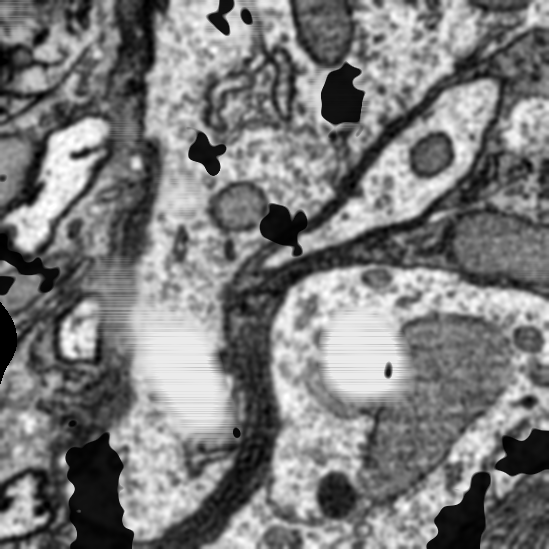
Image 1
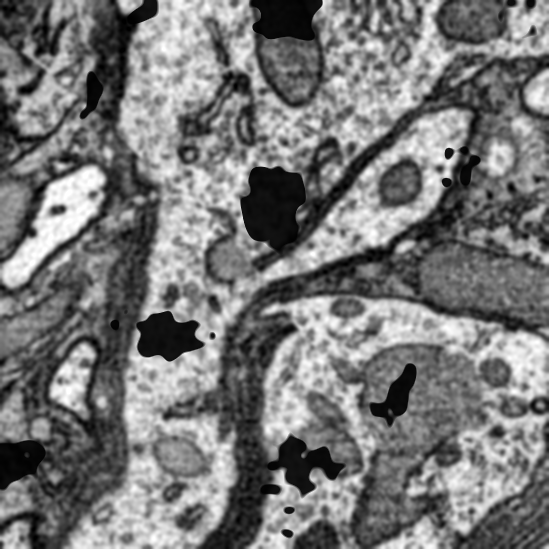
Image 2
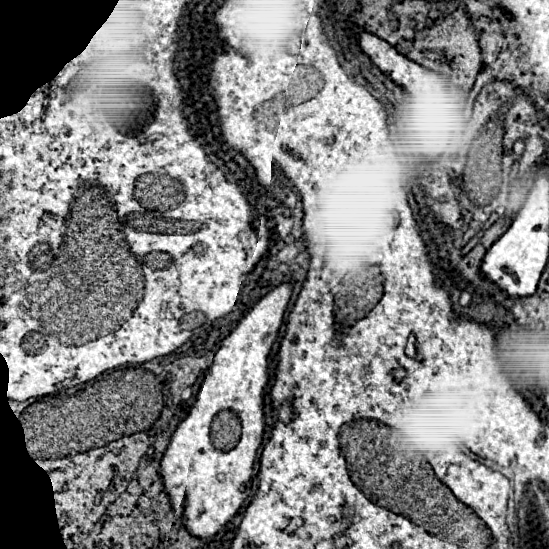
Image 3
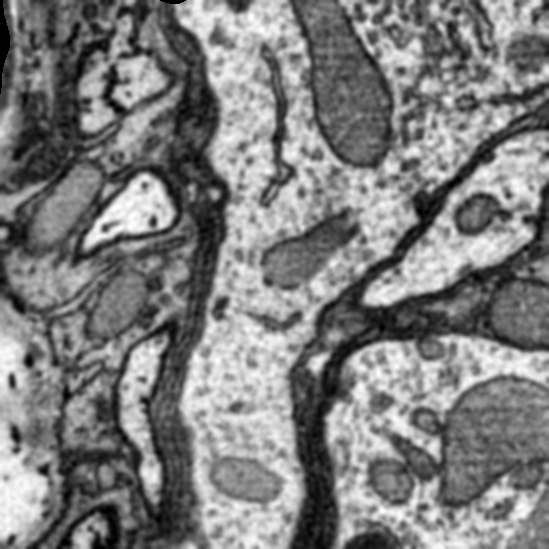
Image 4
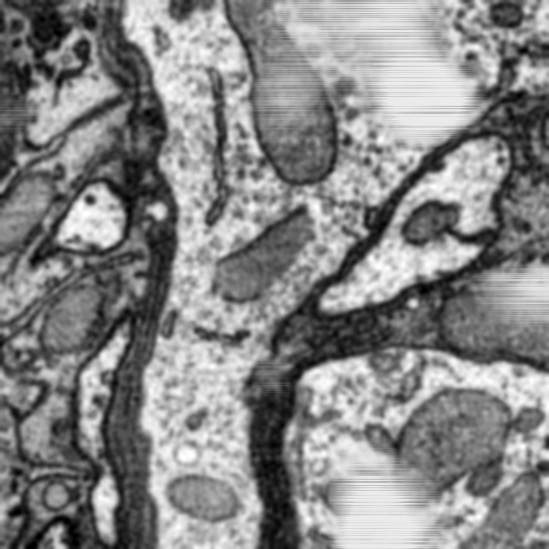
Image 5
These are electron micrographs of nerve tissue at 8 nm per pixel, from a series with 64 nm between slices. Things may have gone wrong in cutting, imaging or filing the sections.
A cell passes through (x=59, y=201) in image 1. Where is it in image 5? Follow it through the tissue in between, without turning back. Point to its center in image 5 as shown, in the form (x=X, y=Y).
(x=98, y=220)

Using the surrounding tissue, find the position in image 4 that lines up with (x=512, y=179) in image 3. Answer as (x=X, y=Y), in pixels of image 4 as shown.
(x=95, y=281)

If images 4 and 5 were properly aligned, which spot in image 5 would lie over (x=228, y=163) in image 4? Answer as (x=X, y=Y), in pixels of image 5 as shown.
(x=171, y=179)

